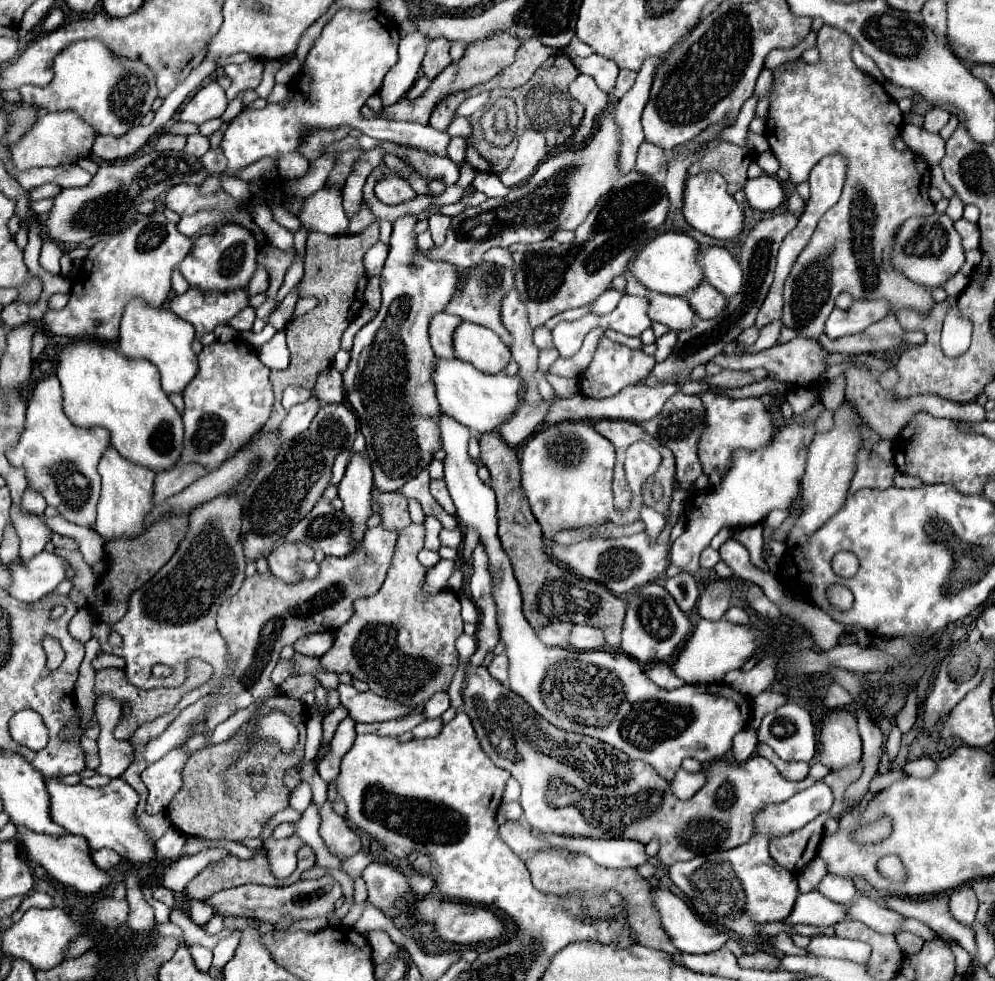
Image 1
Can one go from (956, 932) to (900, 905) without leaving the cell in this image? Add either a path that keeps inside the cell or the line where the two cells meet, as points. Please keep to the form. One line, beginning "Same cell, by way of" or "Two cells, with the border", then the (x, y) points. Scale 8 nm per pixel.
Same cell, by way of (930, 915)

